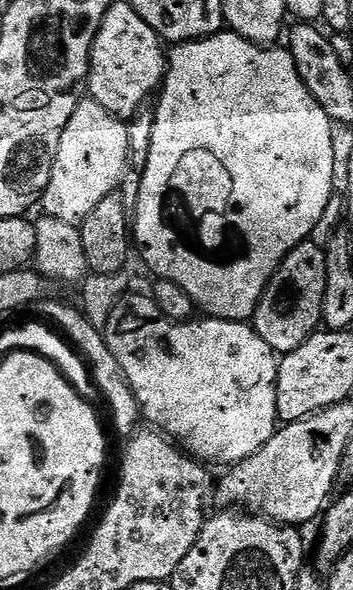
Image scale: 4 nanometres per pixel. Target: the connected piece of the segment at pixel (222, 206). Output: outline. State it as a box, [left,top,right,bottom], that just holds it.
[132,30,335,322]

